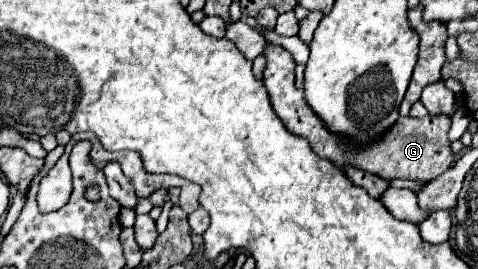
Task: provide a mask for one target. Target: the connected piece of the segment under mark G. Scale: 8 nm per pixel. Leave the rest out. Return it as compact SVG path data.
M265 44L263 56L267 60L265 72L263 72L263 84L269 92L271 106L275 114L281 118L285 128L291 134L297 134L301 138L307 138L313 152L321 158L333 160L335 166L355 166L359 170L377 174L385 180L403 178L403 180L421 180L431 182L443 172L447 172L453 164L453 150L451 140L447 136L451 128L451 116L425 116L425 118L411 118L411 116L399 116L399 120L383 132L377 140L371 144L355 144L349 136L341 136L331 132L323 120L311 110L311 106L305 100L305 94L301 88L295 86L295 60L293 56L283 48L275 44Z

